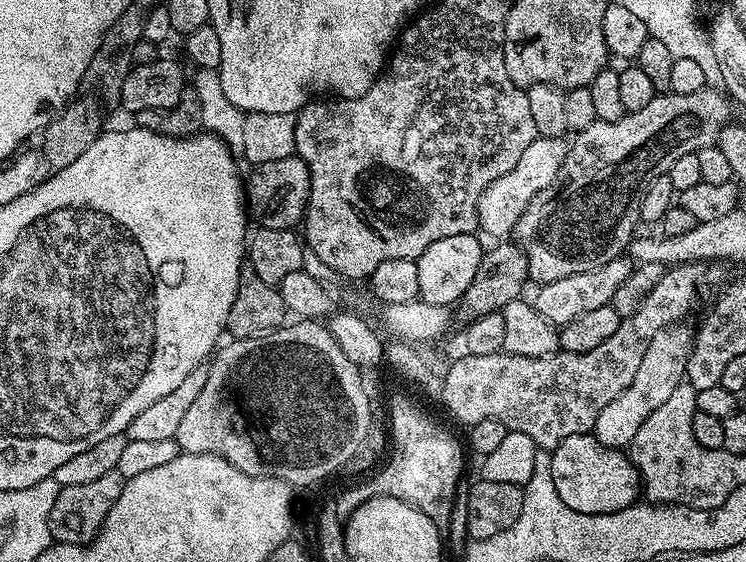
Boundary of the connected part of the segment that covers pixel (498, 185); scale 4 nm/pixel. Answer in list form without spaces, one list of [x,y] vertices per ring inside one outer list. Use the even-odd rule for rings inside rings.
[[[542,136],[530,146],[526,146],[518,166],[514,166],[514,170],[510,170],[510,174],[502,174],[502,178],[495,180],[480,195],[476,206],[479,227],[485,228],[490,235],[496,236],[492,238],[507,237],[504,235],[507,232],[509,235],[515,229],[518,218],[522,218],[522,214],[530,206],[530,202],[535,196],[542,190],[546,190],[546,186],[550,186],[556,181],[556,175],[567,153],[568,144],[560,138]]]

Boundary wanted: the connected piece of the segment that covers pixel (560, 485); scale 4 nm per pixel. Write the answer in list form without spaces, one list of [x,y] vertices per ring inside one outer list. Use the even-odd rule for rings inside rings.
[[[574,434],[566,438],[557,448],[551,449],[550,478],[554,478],[554,490],[558,490],[558,498],[570,506],[570,510],[578,510],[582,514],[610,514],[623,508],[630,508],[637,503],[642,492],[640,476],[632,465],[631,459],[619,448],[607,448],[597,442],[595,435]]]

